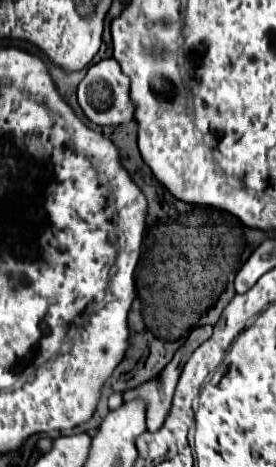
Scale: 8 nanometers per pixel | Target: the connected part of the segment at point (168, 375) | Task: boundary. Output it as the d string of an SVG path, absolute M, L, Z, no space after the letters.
M202 325L202 327L192 329L186 343L174 353L172 361L160 371L160 375L156 379L150 379L150 381L122 393L124 401L144 399L148 431L158 431L160 425L164 423L164 419L172 407L174 387L176 387L176 381L180 377L184 363L190 359L190 355L196 351L196 347L200 347L210 335L212 335L212 325Z

